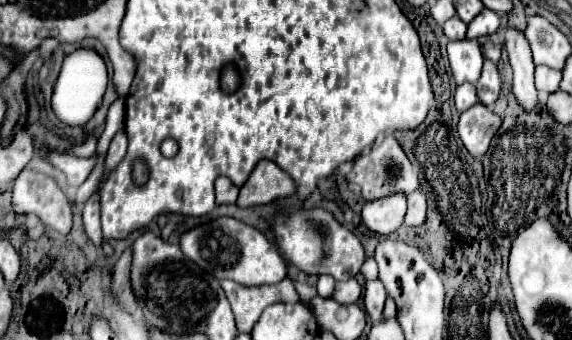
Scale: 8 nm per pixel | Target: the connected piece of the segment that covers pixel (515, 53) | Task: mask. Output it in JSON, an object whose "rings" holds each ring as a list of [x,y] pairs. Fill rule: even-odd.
{"rings":[[[507,26],[505,28],[505,48],[509,54],[511,68],[513,68],[513,94],[525,110],[533,110],[539,98],[537,98],[535,84],[533,84],[535,66],[533,66],[531,48],[529,48],[525,34],[517,28]]]}

